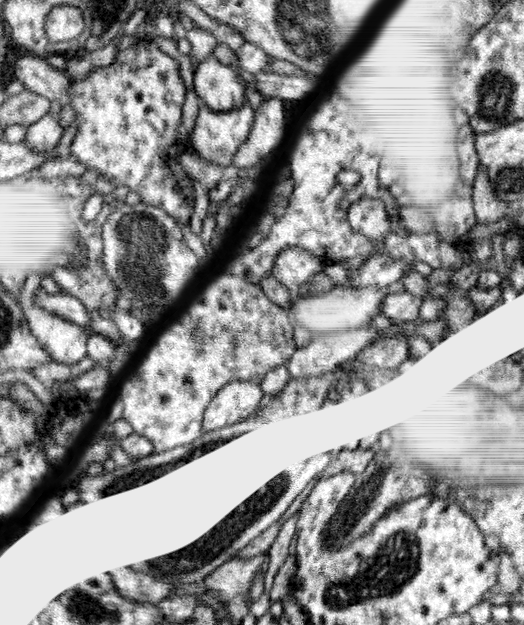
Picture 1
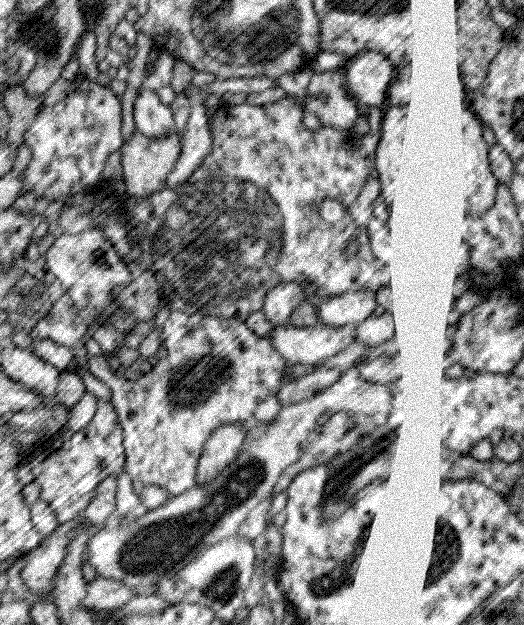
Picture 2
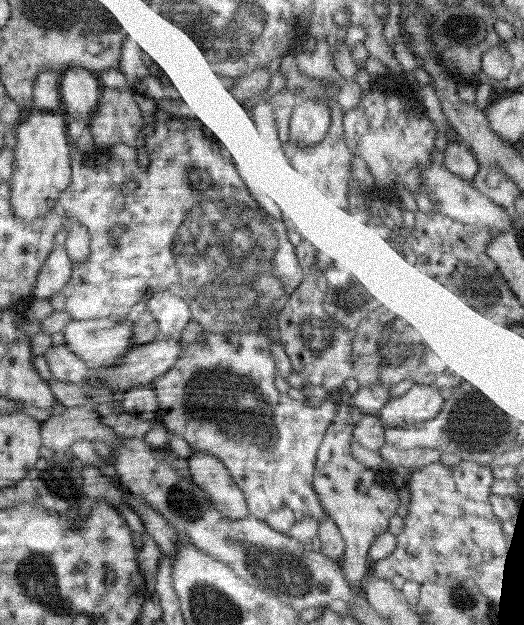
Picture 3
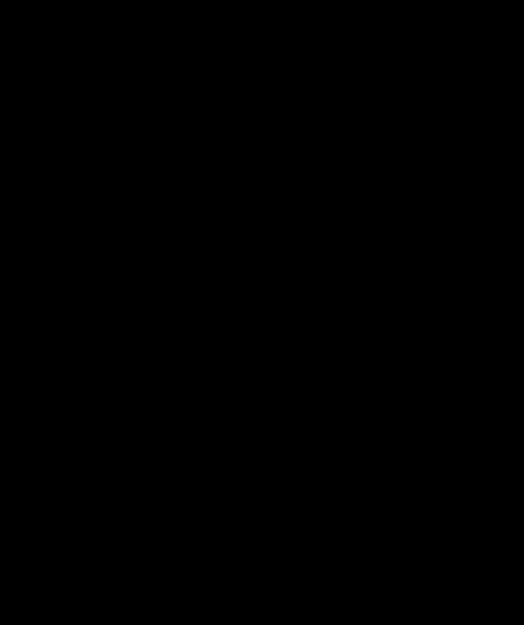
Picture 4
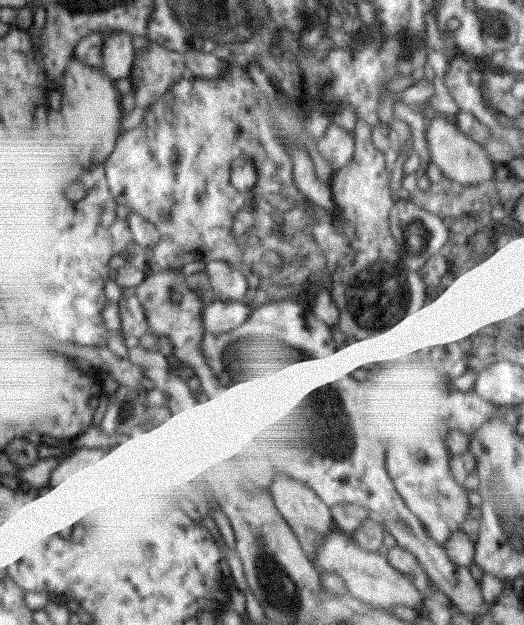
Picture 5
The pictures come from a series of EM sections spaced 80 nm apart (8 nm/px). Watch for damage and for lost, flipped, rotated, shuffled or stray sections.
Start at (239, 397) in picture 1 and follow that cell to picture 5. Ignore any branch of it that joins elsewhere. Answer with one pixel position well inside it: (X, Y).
(311, 519)

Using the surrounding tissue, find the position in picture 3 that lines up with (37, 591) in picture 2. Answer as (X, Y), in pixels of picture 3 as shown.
(384, 618)

